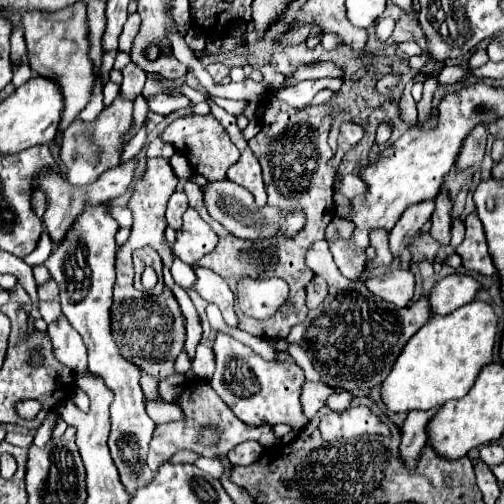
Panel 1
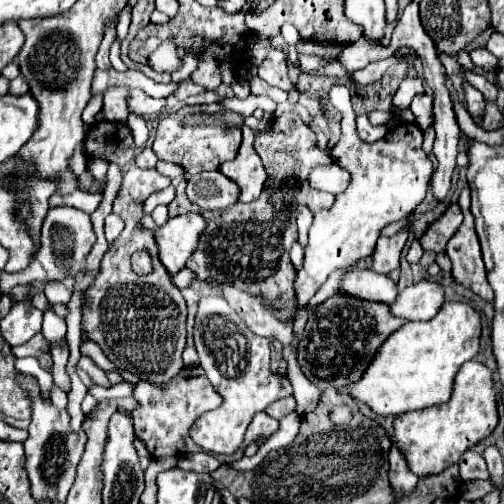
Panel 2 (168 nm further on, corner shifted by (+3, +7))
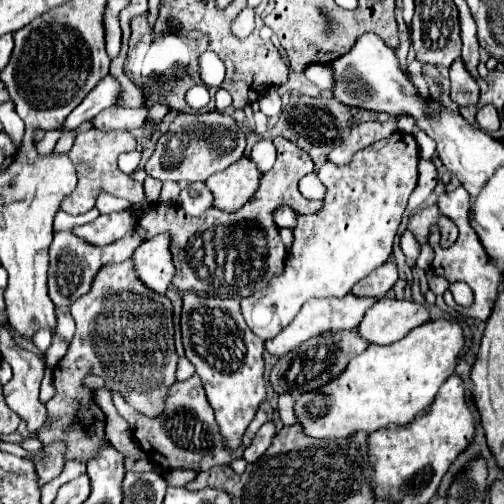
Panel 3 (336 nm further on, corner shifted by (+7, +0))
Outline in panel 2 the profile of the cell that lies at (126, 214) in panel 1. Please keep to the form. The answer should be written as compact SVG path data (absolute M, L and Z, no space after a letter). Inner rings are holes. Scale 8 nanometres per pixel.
M76 189L72 195L53 194L49 199L49 205L50 207L76 207L76 209L82 209L84 213L92 215L96 211L96 207L100 205L100 199L102 199L100 193L84 193L84 191Z

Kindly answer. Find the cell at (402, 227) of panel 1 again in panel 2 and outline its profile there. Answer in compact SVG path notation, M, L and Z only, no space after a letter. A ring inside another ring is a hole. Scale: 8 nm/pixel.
M408 227L390 239L378 239L376 251L372 255L372 271L388 275L390 271L400 267L400 253L408 237Z

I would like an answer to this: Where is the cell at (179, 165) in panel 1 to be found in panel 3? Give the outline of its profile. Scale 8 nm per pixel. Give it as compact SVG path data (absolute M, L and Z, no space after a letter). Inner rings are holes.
M148 176L146 182L144 182L144 190L146 190L146 200L148 202L158 202L158 196L160 196L160 190L162 190L162 182Z

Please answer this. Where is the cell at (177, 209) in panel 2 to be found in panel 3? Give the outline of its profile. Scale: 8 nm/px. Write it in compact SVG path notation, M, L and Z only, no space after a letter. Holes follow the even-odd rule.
M282 136L274 138L278 150L272 170L264 172L260 178L260 188L238 212L222 212L218 208L208 208L202 216L188 216L180 206L152 204L150 212L138 222L148 230L148 238L168 232L172 236L172 256L176 266L176 276L172 284L180 292L192 292L196 296L250 296L254 290L262 290L274 276L284 272L286 248L278 236L278 226L274 222L274 212L280 206L294 208L320 208L324 202L306 200L298 192L298 180L312 172L310 156L290 140Z

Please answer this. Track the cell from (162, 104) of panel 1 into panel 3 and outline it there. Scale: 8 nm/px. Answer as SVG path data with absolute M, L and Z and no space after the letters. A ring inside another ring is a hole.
M112 106L100 112L92 124L100 130L134 130L140 128L148 118L148 108L124 108L124 106Z

